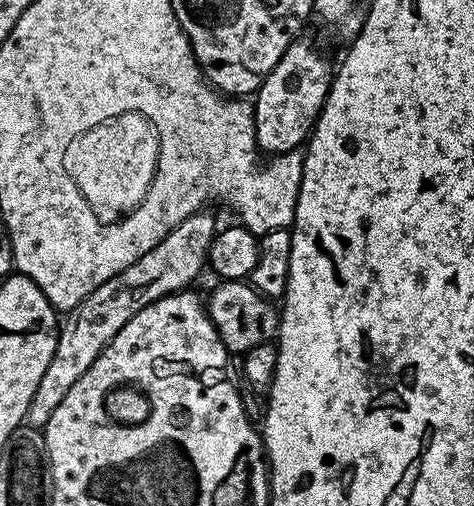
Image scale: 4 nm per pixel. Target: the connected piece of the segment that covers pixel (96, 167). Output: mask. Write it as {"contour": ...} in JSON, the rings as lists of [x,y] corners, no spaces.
{"contour":[[[123,116],[101,128],[79,130],[79,134],[69,140],[60,163],[70,184],[77,189],[77,196],[85,201],[86,210],[95,214],[99,225],[115,223],[120,227],[145,207],[153,191],[159,176],[159,168],[155,170],[153,166],[155,150],[155,134],[149,124],[139,116]]]}

